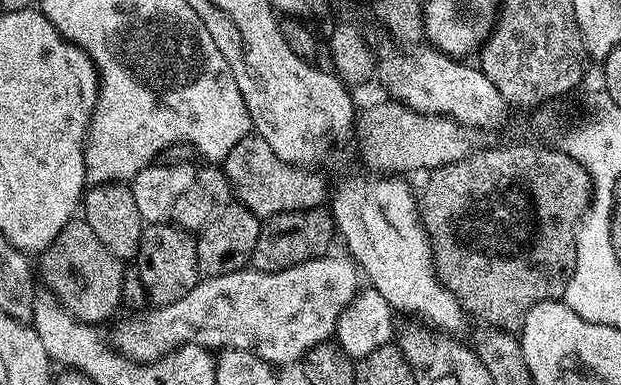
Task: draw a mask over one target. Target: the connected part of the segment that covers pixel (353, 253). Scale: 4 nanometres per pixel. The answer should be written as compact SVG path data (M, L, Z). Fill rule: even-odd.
M367 176L371 178L347 178L339 187L334 187L333 193L329 198L329 213L335 220L335 229L338 237L343 238L343 242L347 245L346 253L350 255L356 266L359 267L362 277L369 281L370 289L381 292L381 296L385 296L385 300L389 300L392 310L398 312L400 315L411 314L407 316L414 316L416 319L422 320L426 325L434 328L439 332L446 332L448 335L455 336L460 332L459 329L463 326L463 318L465 319L465 311L460 306L458 300L441 284L441 280L435 274L435 265L433 264L433 256L431 255L431 245L427 239L427 233L423 227L423 221L419 218L419 211L417 209L417 194L416 191L411 191L411 186L406 177L403 176Z

